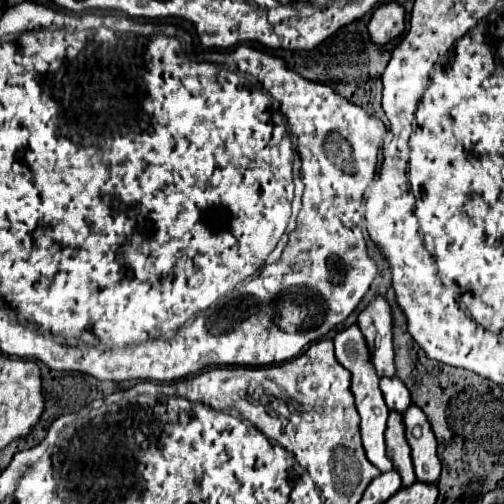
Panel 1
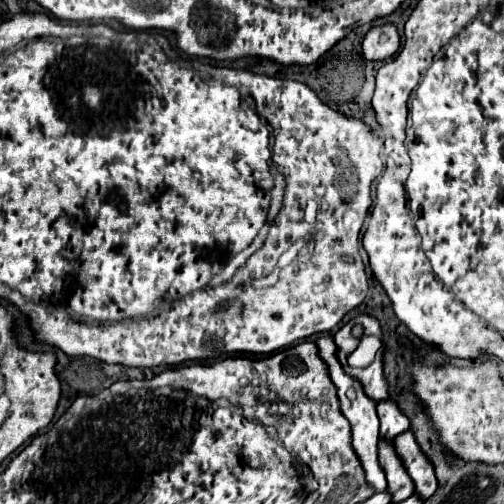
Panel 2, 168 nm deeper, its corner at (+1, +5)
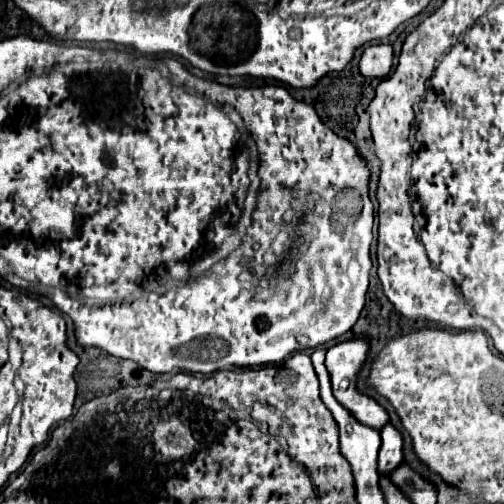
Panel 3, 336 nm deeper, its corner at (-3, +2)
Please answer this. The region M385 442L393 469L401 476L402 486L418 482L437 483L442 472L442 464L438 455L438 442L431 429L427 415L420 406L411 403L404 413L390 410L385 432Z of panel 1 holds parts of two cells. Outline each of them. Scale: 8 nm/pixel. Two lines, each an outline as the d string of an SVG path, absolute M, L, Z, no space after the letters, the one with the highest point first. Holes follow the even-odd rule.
M411 403L402 416L417 481L437 483L442 464L438 455L438 442L427 415L420 406Z
M390 410L385 432L385 442L393 469L401 476L402 486L409 486L417 481L414 474L411 449L405 436L405 424L402 413Z

